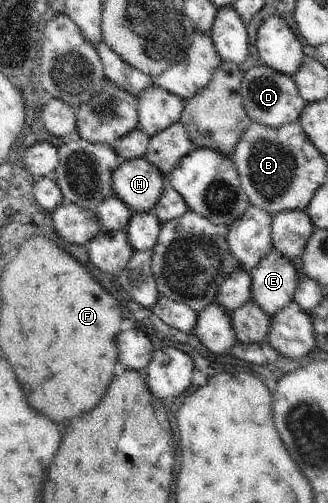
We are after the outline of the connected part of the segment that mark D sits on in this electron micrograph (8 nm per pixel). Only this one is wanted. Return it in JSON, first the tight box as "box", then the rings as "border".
{"box":[240,62,308,129],"border":[[[264,62],[253,66],[243,76],[240,94],[243,98],[244,108],[251,121],[279,129],[283,126],[298,122],[308,103],[301,98],[293,77],[289,77],[275,70],[269,69]]]}

